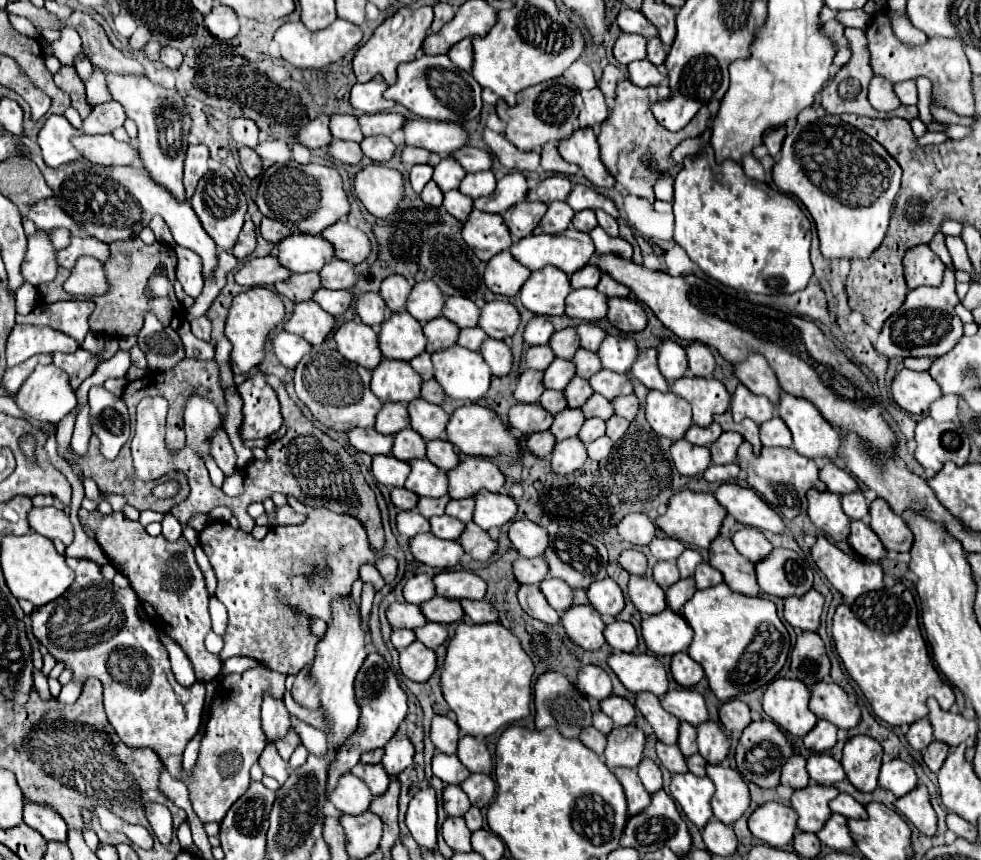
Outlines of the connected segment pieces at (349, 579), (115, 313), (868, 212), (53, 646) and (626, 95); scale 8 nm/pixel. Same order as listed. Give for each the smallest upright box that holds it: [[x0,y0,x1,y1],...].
[[200,508,396,674],[88,236,184,338],[774,114,900,260],[30,558,206,780],[598,80,710,202]]

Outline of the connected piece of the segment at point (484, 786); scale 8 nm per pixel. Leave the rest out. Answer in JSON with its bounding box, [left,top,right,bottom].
[460,774,496,808]

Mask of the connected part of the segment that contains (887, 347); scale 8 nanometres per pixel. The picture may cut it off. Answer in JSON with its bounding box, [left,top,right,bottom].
[874,270,962,358]

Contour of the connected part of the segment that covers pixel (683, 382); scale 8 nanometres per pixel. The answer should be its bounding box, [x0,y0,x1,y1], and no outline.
[670,376,730,426]

